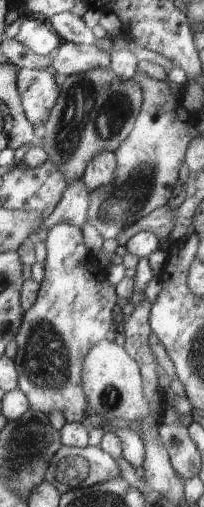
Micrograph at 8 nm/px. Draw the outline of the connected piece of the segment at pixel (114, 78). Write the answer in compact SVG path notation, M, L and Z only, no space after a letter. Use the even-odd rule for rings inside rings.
M97 66L87 72L62 78L60 92L58 103L51 112L49 122L45 124L42 148L48 154L47 161L51 160L53 164L57 164L57 170L61 170L67 183L67 180L82 178L87 162L95 154L103 150L115 153L119 144L129 137L143 104L143 90L135 80L121 80L121 76L113 70ZM113 102L121 102L121 106ZM123 106L129 106L125 114L127 120L123 120L123 128L119 128L119 132L115 132L107 139L101 138L96 125L98 116L109 112L115 114L115 108L119 108L117 114L123 114Z

